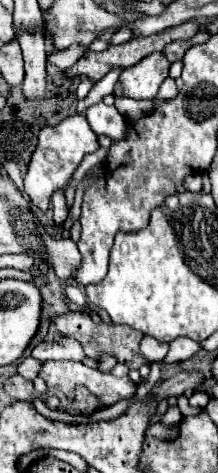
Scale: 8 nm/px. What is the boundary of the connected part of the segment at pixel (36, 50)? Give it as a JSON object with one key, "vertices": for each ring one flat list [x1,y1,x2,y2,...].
{"vertices":[[38,30,36,34,22,32,18,36,20,48,24,52,24,70,26,78,22,82,22,90,28,98,42,98,46,88,46,52,44,52,44,36]]}

